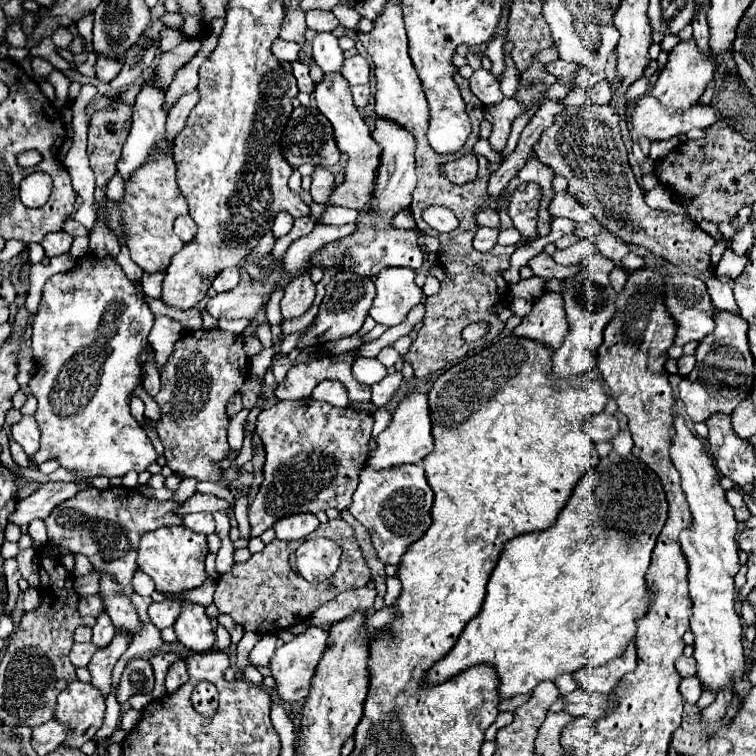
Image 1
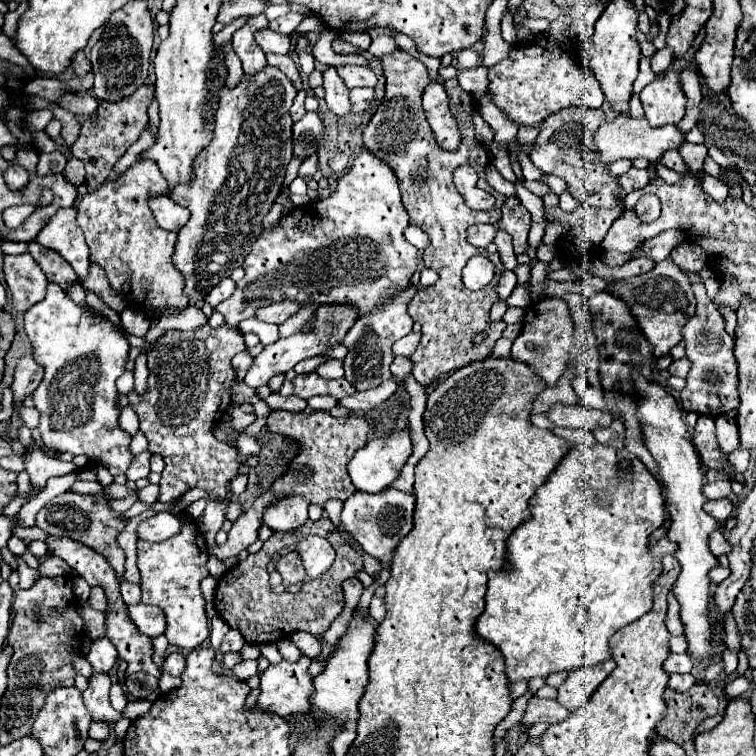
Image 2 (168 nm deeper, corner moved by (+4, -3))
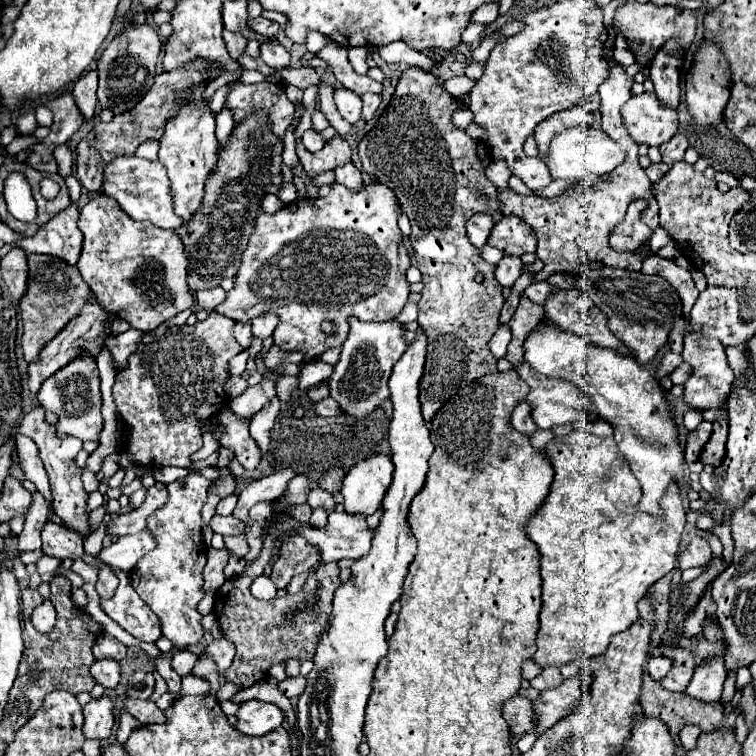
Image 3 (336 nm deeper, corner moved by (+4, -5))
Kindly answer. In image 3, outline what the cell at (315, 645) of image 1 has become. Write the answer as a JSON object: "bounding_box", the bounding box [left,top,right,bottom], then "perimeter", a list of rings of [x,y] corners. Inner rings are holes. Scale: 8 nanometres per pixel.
{"bounding_box":[234,700,282,736],"perimeter":[[[248,700],[240,704],[236,718],[238,722],[234,724],[234,728],[240,730],[242,734],[264,736],[282,724],[282,710],[274,704],[266,704],[260,700]]]}

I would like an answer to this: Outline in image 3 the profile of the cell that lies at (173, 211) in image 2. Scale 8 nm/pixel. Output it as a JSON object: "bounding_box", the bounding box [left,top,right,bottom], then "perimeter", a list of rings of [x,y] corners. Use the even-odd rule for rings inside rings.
{"bounding_box":[102,156,184,230],"perimeter":[[[118,156],[104,168],[104,186],[102,194],[116,200],[118,206],[132,218],[132,220],[148,220],[158,228],[176,230],[184,222],[174,214],[172,206],[172,190],[166,176],[164,166],[158,160],[144,160],[138,156]]]}

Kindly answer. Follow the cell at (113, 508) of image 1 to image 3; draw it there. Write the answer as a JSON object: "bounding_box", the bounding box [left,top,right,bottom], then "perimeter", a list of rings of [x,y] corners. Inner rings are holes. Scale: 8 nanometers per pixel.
{"bounding_box":[20,406,90,534],"perimeter":[[[42,406],[34,408],[32,412],[28,412],[24,418],[22,418],[22,424],[20,424],[20,432],[28,438],[32,438],[40,450],[40,460],[44,462],[44,468],[48,472],[48,478],[50,478],[50,488],[52,488],[52,498],[54,498],[54,510],[56,514],[64,520],[64,524],[74,530],[74,532],[82,532],[82,534],[90,534],[88,530],[88,514],[86,514],[86,500],[88,500],[88,494],[86,490],[82,488],[82,468],[76,466],[74,462],[74,456],[78,454],[78,450],[82,448],[82,442],[78,438],[60,438],[56,434],[56,426],[54,424],[48,424],[46,418],[44,418],[46,410]]]}

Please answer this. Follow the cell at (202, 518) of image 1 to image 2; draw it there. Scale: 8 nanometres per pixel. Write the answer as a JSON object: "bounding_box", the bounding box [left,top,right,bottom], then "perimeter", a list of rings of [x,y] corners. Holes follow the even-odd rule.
{"bounding_box":[138,512,184,542],"perimeter":[[[160,512],[154,518],[142,522],[138,526],[138,538],[148,540],[148,542],[162,542],[178,532],[182,532],[184,520],[170,514],[170,512]]]}

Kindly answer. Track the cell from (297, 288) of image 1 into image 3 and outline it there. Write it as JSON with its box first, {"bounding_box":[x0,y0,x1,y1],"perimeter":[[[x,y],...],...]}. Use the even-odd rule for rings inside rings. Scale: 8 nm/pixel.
{"bounding_box":[250,314,278,340],"perimeter":[[[262,314],[262,316],[256,316],[250,320],[250,326],[252,326],[252,336],[254,338],[260,338],[260,340],[266,340],[268,336],[272,336],[274,328],[278,326],[278,320],[274,314]]]}

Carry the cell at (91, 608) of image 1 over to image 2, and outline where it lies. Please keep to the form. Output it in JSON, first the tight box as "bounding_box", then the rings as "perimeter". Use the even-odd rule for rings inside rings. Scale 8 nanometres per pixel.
{"bounding_box":[88,588,106,612],"perimeter":[[[92,588],[92,592],[90,592],[90,598],[88,598],[88,604],[94,608],[94,610],[98,610],[98,612],[104,612],[104,608],[106,608],[106,596],[104,596],[104,590],[102,588]]]}

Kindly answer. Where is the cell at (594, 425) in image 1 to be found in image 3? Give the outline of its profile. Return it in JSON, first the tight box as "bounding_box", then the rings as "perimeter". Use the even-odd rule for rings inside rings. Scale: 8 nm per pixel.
{"bounding_box":[516,362,586,430],"perimeter":[[[526,362],[520,364],[516,368],[518,376],[530,386],[530,392],[526,394],[526,402],[532,406],[532,420],[538,424],[540,430],[544,428],[552,428],[556,424],[574,424],[586,416],[586,398],[580,390],[576,390],[576,386],[564,382],[564,380],[556,380],[556,378],[540,378],[540,374],[536,374]]]}

